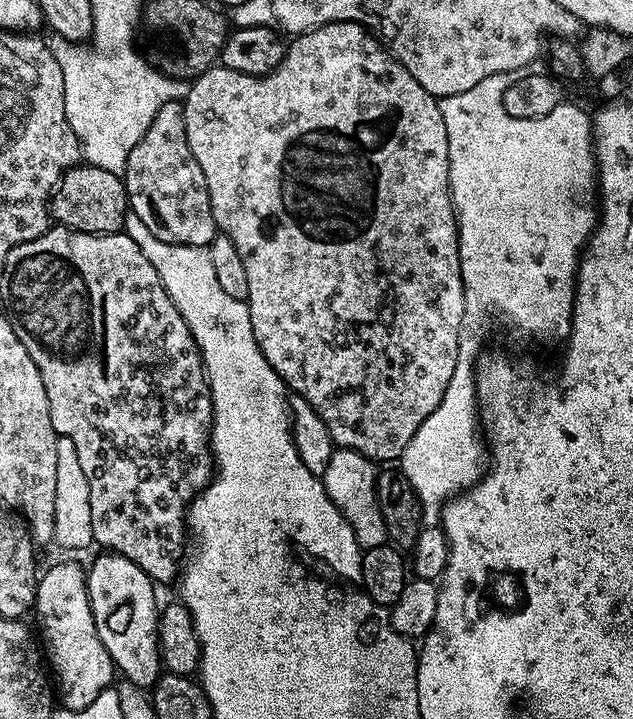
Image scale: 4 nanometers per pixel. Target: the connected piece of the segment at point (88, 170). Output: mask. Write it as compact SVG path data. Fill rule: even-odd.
M87 162L68 169L60 177L50 197L50 216L57 225L73 228L79 232L119 232L124 219L130 215L128 195L123 179L110 170L96 168Z

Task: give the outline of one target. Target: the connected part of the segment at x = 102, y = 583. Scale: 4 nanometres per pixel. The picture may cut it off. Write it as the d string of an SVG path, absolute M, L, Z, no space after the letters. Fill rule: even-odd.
M116 552L100 554L92 565L87 565L88 597L90 610L94 614L94 626L102 646L110 654L115 671L134 686L145 690L162 675L160 643L158 642L158 622L160 614L156 604L157 585L130 558Z

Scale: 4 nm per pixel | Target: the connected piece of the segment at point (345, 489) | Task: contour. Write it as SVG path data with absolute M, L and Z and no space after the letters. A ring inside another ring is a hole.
M336 448L322 477L326 494L342 510L342 518L350 522L350 530L354 530L354 538L361 549L382 546L388 540L386 522L382 518L382 510L376 497L376 478L378 468L371 460L367 460L360 452L349 448Z

